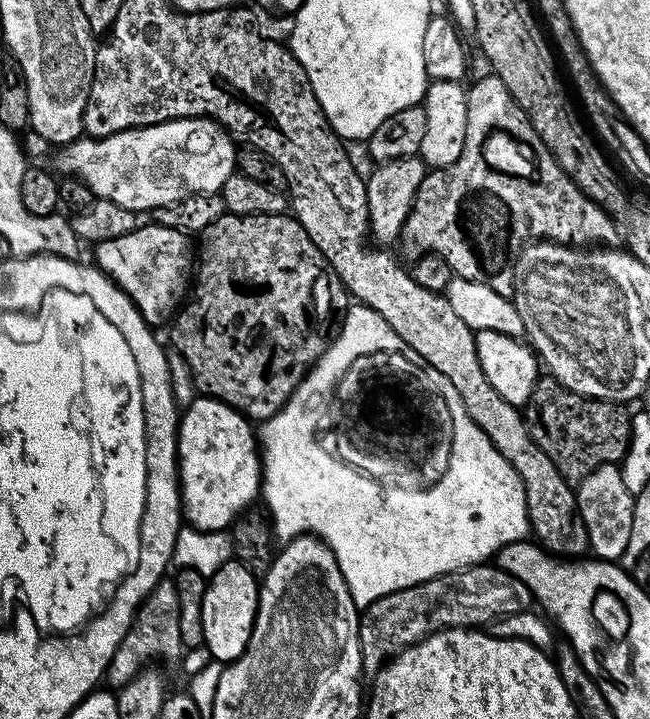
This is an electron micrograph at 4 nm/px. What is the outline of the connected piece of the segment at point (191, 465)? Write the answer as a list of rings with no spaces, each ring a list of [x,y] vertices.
[[[200,396],[183,409],[180,417],[179,436],[177,438],[177,454],[179,456],[179,482],[180,494],[183,497],[183,515],[191,527],[198,528],[202,532],[223,532],[237,516],[241,515],[251,505],[248,503],[255,496],[257,499],[258,493],[262,488],[262,460],[258,455],[258,436],[254,428],[252,432],[251,427],[253,428],[253,425],[247,416],[243,416],[241,412],[235,412],[230,405],[224,404],[220,400],[213,400],[210,396]]]

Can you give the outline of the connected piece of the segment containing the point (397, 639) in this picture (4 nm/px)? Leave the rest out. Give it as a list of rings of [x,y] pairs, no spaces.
[[[495,566],[462,568],[458,572],[448,572],[414,586],[394,590],[360,613],[363,675],[375,678],[392,657],[410,646],[421,644],[435,632],[446,628],[476,630],[501,616],[529,611],[533,600],[532,592],[521,580]]]

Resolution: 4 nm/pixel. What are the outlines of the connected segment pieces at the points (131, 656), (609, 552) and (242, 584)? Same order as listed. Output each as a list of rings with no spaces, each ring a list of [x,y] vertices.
[[[171,579],[161,580],[158,587],[144,599],[136,621],[126,634],[126,638],[117,646],[112,662],[108,666],[106,680],[115,686],[129,684],[139,672],[149,667],[151,660],[172,660],[179,652],[185,651],[180,637],[180,607],[178,606],[178,590]]]
[[[603,464],[598,466],[586,478],[579,481],[574,488],[578,510],[582,514],[582,522],[586,526],[588,535],[588,547],[599,559],[613,562],[623,561],[626,556],[626,546],[630,543],[630,526],[634,526],[634,493],[626,488],[626,482],[622,482],[622,474],[615,464]]]
[[[227,560],[212,576],[207,577],[206,594],[202,598],[203,647],[213,661],[237,660],[252,637],[256,611],[260,605],[260,584],[257,573],[239,560]]]

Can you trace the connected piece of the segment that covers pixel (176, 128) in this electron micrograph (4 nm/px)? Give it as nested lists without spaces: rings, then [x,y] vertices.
[[[204,116],[131,128],[112,136],[81,138],[59,149],[61,170],[77,176],[93,197],[118,202],[138,214],[151,213],[158,206],[199,192],[219,192],[226,178],[237,171],[237,151],[232,137]]]

